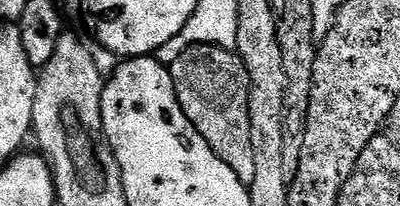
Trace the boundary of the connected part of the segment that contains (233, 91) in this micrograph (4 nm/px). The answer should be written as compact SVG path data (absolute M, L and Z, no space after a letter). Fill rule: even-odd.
M193 45L175 63L168 65L169 74L175 83L175 95L179 99L179 107L183 107L183 115L195 127L203 139L207 139L207 147L239 175L245 185L252 185L255 179L255 150L251 148L251 115L249 114L249 76L243 59L232 49L224 49L218 45Z

